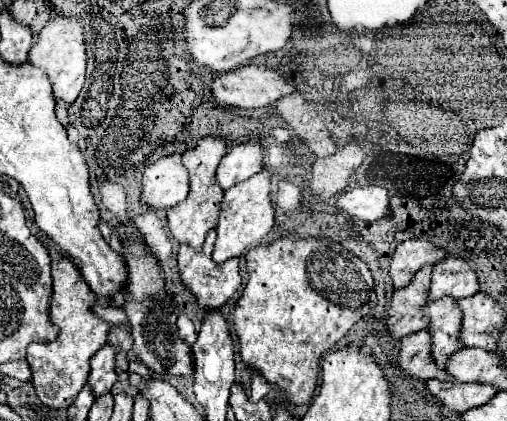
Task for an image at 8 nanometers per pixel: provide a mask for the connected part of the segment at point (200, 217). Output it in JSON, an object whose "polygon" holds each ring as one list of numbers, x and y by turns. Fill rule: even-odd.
{"polygon":[[204,136,198,140,194,150,182,154,184,166,190,172,190,194,184,202,168,210,168,228,180,244,190,244,192,248,200,248,200,244,206,238,206,232,216,228,218,224,218,212,220,212,220,202,224,198,224,190,216,182,216,168,224,158,224,154,226,154,226,140,220,136]]}

